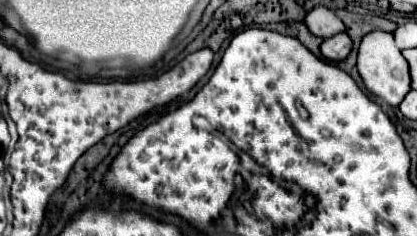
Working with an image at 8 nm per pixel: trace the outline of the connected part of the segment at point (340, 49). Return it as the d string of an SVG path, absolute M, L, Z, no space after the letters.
M339 32L327 40L323 40L321 44L321 54L327 58L327 60L345 60L351 52L351 38L347 32Z

